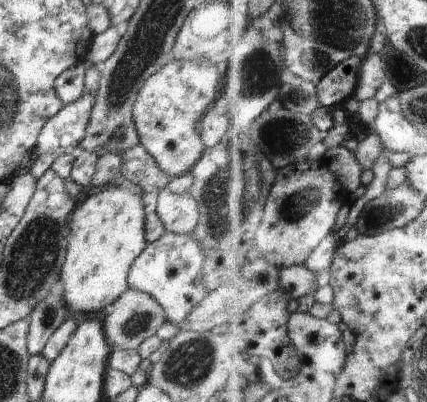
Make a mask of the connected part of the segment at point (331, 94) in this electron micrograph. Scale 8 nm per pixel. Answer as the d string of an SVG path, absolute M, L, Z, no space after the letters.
M354 56L344 64L340 64L340 68L332 70L318 86L322 104L328 108L334 108L346 102L350 96L354 96L360 80L360 68L362 68L362 58Z

